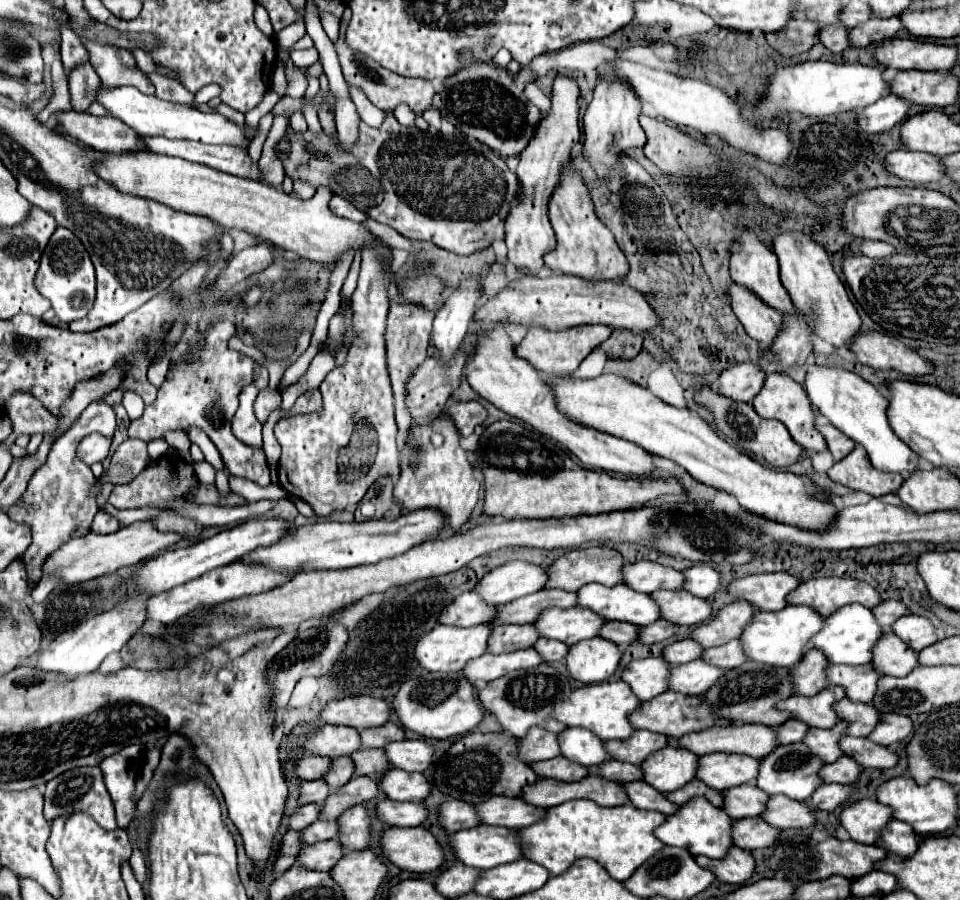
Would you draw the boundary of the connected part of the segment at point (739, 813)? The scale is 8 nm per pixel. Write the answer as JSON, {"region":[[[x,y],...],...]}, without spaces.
{"region":[[[738,785],[736,789],[724,789],[724,813],[732,819],[744,819],[744,817],[756,817],[764,811],[764,805],[768,801],[768,795],[762,789],[756,789],[754,785]]]}

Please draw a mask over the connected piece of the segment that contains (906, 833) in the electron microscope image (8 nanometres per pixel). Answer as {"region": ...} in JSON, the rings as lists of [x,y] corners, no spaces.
{"region":[[[896,819],[888,821],[884,831],[880,833],[878,841],[874,845],[880,845],[884,847],[886,851],[894,853],[894,855],[900,855],[900,857],[910,857],[916,849],[918,849],[918,837],[916,833],[912,833],[912,827],[910,825],[904,825]]]}

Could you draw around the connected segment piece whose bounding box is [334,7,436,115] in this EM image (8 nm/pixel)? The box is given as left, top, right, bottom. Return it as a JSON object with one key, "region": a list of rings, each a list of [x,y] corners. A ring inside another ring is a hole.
{"region":[[[346,7],[344,15],[342,15],[342,21],[340,21],[340,37],[338,41],[334,43],[334,49],[338,53],[338,61],[340,61],[340,67],[342,67],[342,75],[346,79],[348,85],[354,85],[358,89],[362,89],[366,93],[366,97],[372,101],[372,105],[376,105],[378,109],[384,109],[384,111],[392,111],[396,105],[400,103],[408,103],[410,109],[416,113],[416,115],[422,115],[430,105],[432,105],[432,99],[436,95],[432,83],[428,79],[408,79],[408,77],[402,77],[402,75],[396,75],[388,69],[384,69],[382,65],[366,59],[364,55],[352,51],[346,43],[344,43],[344,31],[348,27],[348,21],[350,21],[350,9]]]}

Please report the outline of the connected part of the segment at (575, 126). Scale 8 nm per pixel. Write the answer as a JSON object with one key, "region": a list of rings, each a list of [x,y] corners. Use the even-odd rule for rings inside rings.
{"region":[[[556,75],[550,97],[552,109],[540,119],[534,137],[520,151],[520,163],[516,173],[522,185],[522,195],[516,203],[512,203],[512,211],[506,221],[506,245],[508,245],[508,261],[524,275],[538,275],[538,271],[544,267],[542,261],[544,253],[556,247],[556,237],[548,221],[548,201],[560,183],[560,175],[572,163],[574,145],[580,141],[578,97],[580,97],[578,83],[572,77]]]}

